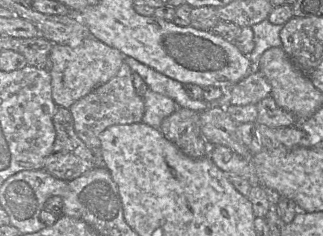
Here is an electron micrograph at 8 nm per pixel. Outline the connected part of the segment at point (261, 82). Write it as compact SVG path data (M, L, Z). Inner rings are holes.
M254 69L231 89L231 105L257 104L271 96L271 85L266 77Z

